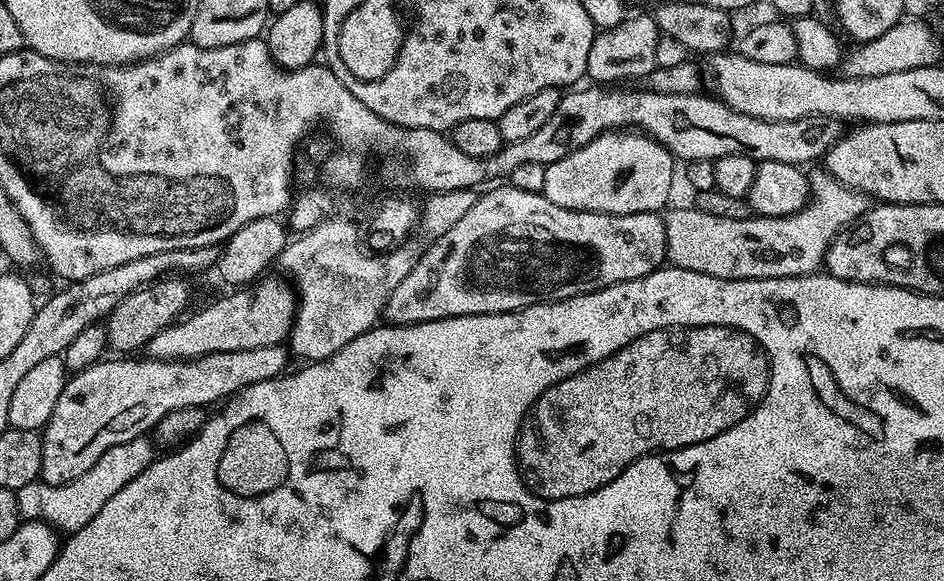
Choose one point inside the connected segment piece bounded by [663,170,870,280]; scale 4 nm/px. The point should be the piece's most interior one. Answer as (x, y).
(761, 247)

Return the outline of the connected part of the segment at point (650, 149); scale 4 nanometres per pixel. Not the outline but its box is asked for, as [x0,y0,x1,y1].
[543,132,673,216]

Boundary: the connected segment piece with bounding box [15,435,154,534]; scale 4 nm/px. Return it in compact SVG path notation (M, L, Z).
M142 435L130 442L110 446L106 454L102 454L102 458L98 458L98 462L94 462L94 466L86 470L86 474L70 482L46 484L38 478L26 486L15 489L16 496L20 499L21 517L25 521L41 520L57 530L65 528L65 533L68 534L82 530L82 526L92 521L98 510L102 510L102 506L106 506L106 502L110 502L110 498L114 498L114 494L118 494L118 490L122 490L126 482L138 478L138 474L142 474L142 470L146 470L146 466L152 464L152 448L154 449L153 441L147 435Z

